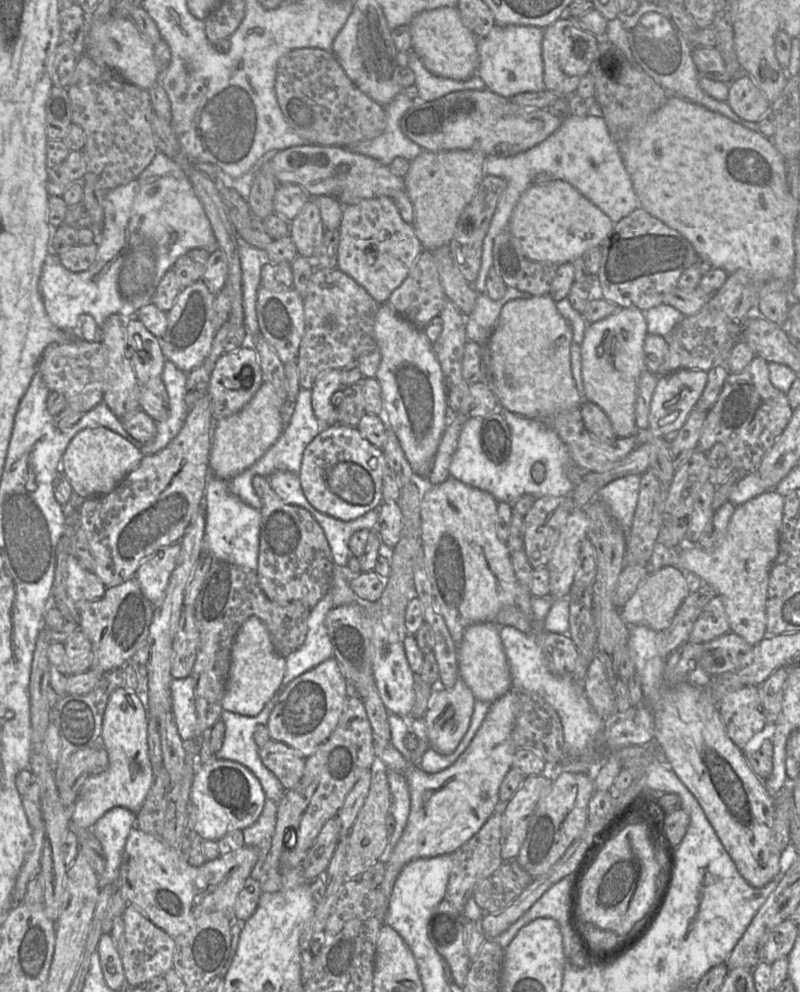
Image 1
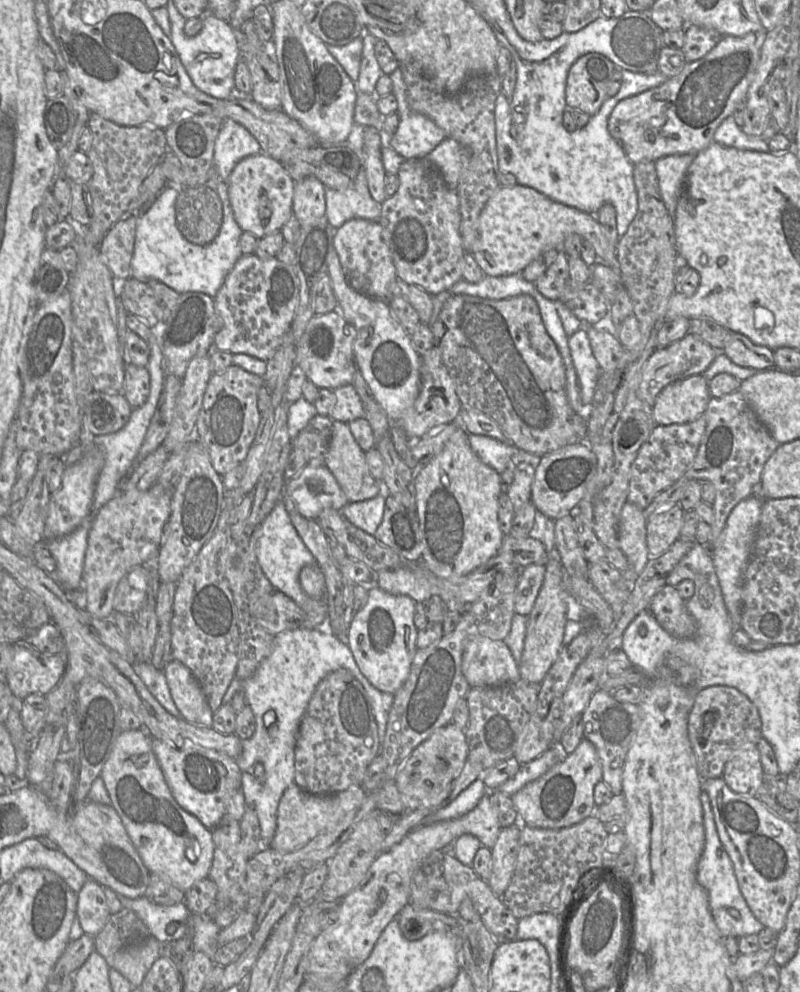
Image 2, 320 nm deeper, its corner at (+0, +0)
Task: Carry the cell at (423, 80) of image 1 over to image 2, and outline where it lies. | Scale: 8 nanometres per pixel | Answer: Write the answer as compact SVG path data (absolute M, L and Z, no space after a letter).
M400 68L389 75L392 94L398 102L399 125L386 143L405 160L423 159L445 138L445 132L430 118L413 111L406 99L406 85Z

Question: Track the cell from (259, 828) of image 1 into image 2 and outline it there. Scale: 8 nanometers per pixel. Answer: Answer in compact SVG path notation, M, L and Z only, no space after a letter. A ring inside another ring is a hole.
M325 627L297 628L278 633L274 637L270 655L252 677L241 683L246 705L251 708L255 718L255 731L252 737L242 740L241 753L235 761L242 771L241 788L246 806L255 811L259 820L262 848L270 848L277 827L279 801L295 779L295 745L300 721L319 683L329 673L338 669L347 669L351 672L366 691L377 724L381 754L394 695L375 688L361 673L347 642L330 633ZM267 711L273 711L275 715L273 723L269 726L263 722L263 716ZM256 763L264 766L264 782L260 782L253 775L253 766Z

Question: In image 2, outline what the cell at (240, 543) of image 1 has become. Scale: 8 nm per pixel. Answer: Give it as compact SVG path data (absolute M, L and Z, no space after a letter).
M278 501L265 518L260 531L256 554L262 572L277 591L291 598L304 612L305 619L299 628L322 629L326 625L328 612L326 596L322 599L313 599L304 593L299 584L301 569L313 565L316 560L299 537L282 501Z

